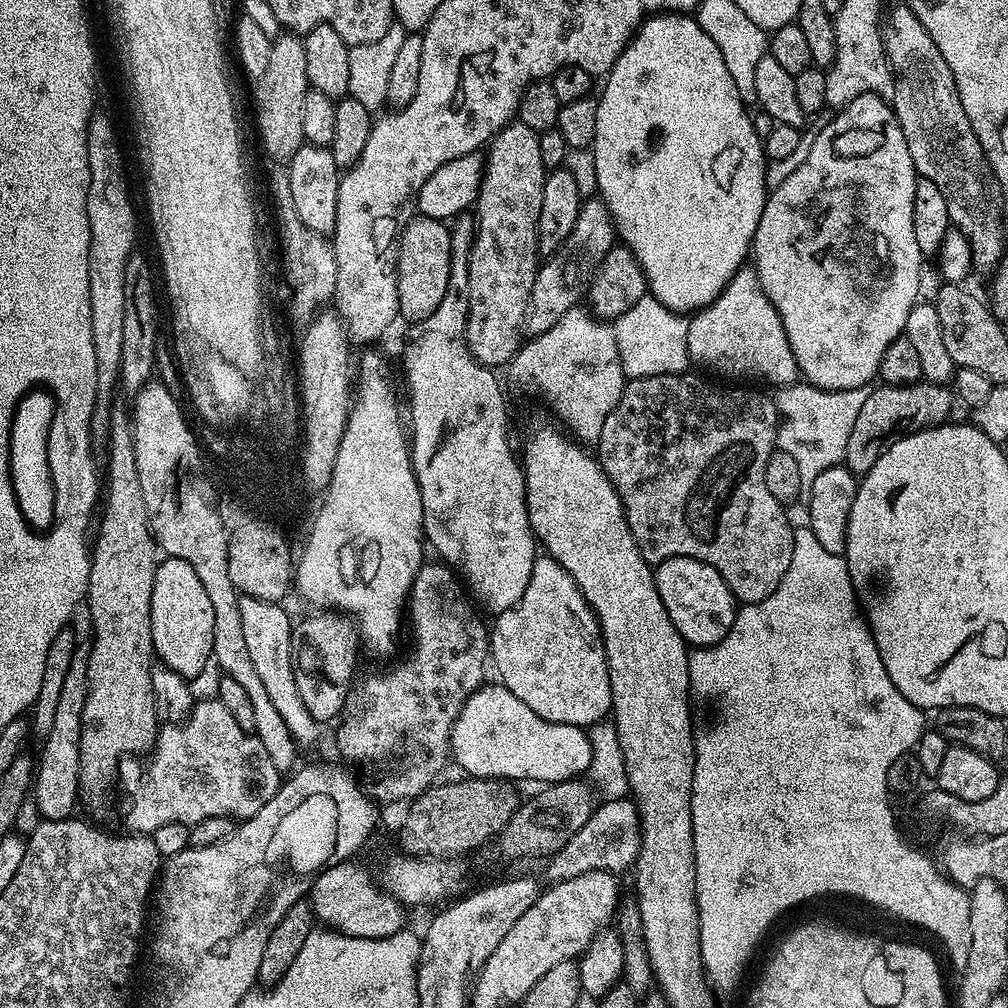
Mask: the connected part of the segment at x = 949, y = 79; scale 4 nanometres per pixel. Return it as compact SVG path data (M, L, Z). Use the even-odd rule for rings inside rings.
M902 2L897 8L887 13L886 24L900 31L897 40L885 39L884 49L888 51L888 65L892 68L892 94L890 103L902 126L902 134L906 138L906 146L910 146L910 158L914 162L917 173L923 179L934 182L938 190L942 190L942 198L946 198L948 218L953 225L960 227L962 235L968 239L972 247L972 260L978 267L995 266L1006 255L1004 248L1004 228L1000 225L1000 215L1004 212L1005 197L1000 195L1000 184L992 172L986 154L982 150L982 142L978 142L978 134L974 134L974 126L970 126L970 118L966 118L966 110L962 110L962 98L958 98L958 90L954 82L954 74L950 74L950 66L946 66L946 58L942 58L942 50L934 46L934 38L926 34L926 26L911 15Z

